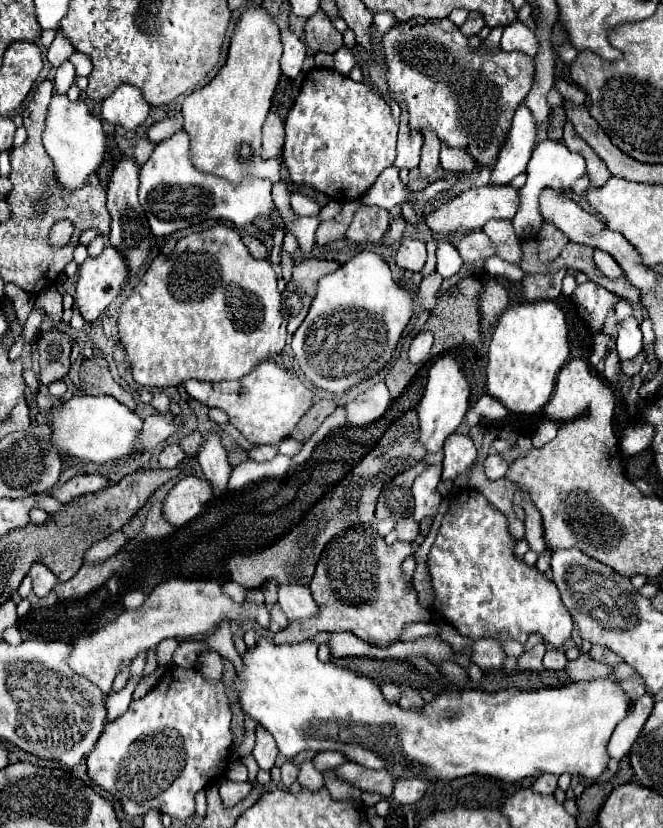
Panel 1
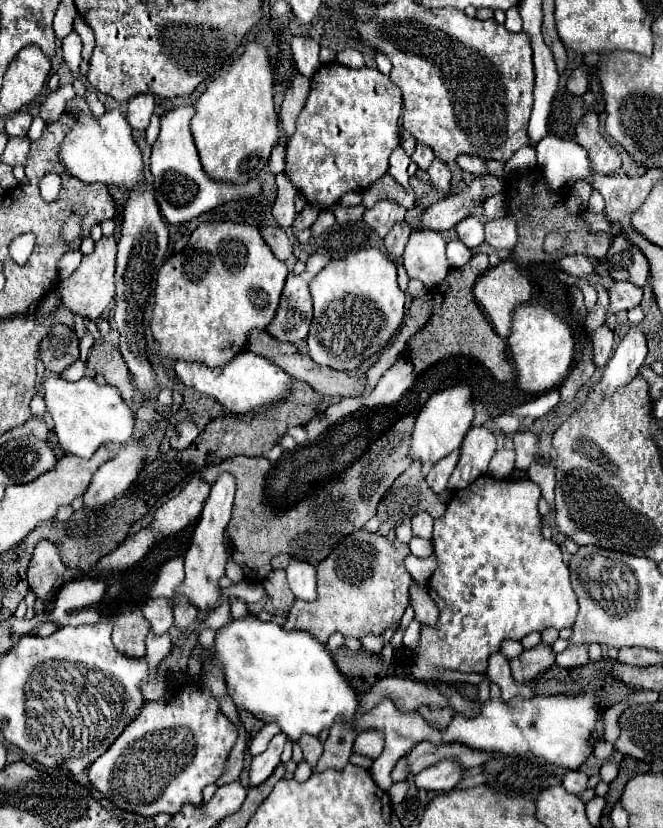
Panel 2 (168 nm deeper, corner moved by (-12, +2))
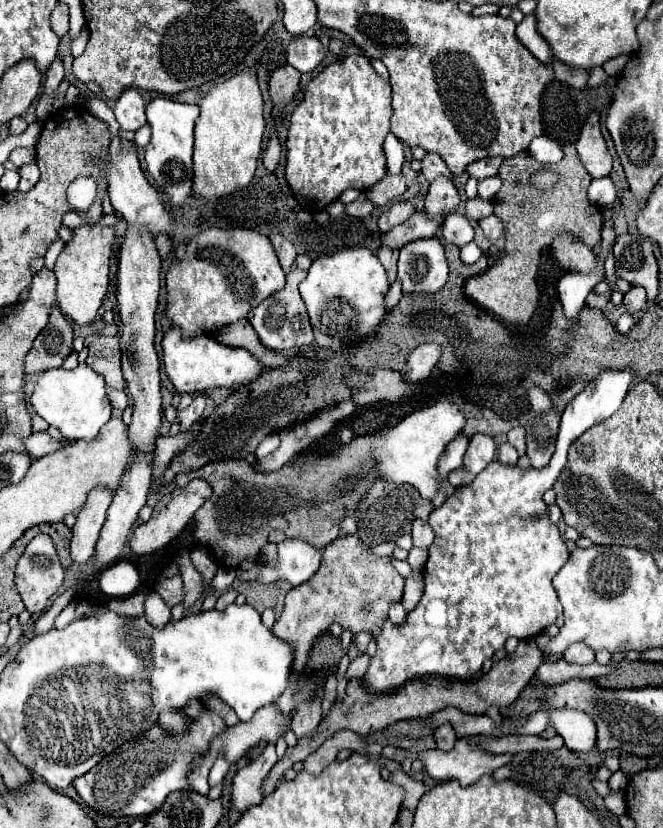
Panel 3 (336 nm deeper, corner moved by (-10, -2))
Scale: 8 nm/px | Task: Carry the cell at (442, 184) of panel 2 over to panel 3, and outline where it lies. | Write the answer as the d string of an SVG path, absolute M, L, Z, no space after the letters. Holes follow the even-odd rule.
M440 176L430 184L426 194L426 214L430 218L436 218L440 214L450 214L456 210L458 204L460 204L460 194L454 188L452 180Z

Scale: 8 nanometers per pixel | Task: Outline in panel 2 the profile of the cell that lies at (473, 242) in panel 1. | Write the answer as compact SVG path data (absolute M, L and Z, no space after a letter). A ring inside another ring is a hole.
M468 216L464 222L460 222L456 226L456 232L458 232L458 238L470 248L478 248L482 242L484 242L484 224L476 218L476 216Z

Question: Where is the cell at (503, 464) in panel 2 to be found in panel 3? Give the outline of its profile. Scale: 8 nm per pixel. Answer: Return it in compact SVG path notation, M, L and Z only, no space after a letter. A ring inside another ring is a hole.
M502 444L500 448L498 448L498 460L502 462L502 464L516 464L516 460L518 460L518 452L516 452L516 448L512 446L512 444Z

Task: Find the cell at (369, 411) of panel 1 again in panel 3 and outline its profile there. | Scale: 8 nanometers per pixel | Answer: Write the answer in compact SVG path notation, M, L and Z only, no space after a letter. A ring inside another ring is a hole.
M426 342L420 344L408 358L406 362L406 370L402 370L406 374L406 378L410 378L410 382L420 382L422 378L428 378L434 370L434 366L438 364L442 356L442 346L436 342Z

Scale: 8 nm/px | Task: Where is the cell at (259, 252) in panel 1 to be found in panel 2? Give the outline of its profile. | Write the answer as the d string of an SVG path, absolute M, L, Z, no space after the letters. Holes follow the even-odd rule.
M266 226L262 228L262 238L266 240L266 244L270 246L272 254L286 262L290 256L292 256L292 246L290 246L290 240L286 236L286 232L280 228L280 226Z

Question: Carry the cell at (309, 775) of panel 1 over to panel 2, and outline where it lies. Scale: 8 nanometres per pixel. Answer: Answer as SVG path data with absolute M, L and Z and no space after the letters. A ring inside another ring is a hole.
M304 736L304 738L300 738L298 744L300 744L302 752L304 752L304 760L306 760L312 768L316 768L318 758L322 756L322 744L320 744L320 740L318 740L318 738L312 738L312 736Z

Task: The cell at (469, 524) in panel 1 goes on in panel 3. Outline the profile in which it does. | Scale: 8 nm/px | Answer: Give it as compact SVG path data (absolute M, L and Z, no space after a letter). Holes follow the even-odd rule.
M604 370L564 408L556 452L548 466L536 470L532 466L520 468L516 464L502 464L494 460L470 484L462 486L442 506L430 512L428 522L434 528L436 538L428 550L428 562L424 568L424 594L418 606L408 612L404 624L394 626L390 620L386 620L382 630L376 634L374 640L378 650L370 658L370 666L362 678L370 692L394 692L404 682L418 676L470 680L482 670L486 658L492 658L496 650L504 648L506 638L532 638L544 632L546 626L554 624L556 616L562 614L562 604L552 586L552 578L566 564L568 548L558 526L550 522L548 506L542 496L548 488L554 486L556 478L564 470L570 444L578 440L588 428L604 422L614 414L614 410L618 410L632 378L634 372L630 370Z

